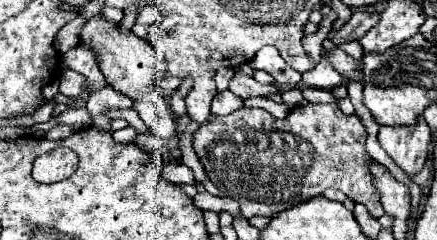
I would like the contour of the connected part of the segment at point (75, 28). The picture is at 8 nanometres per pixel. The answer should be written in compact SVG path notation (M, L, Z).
M77 16L75 20L71 20L69 24L65 24L65 26L57 32L53 44L55 44L55 50L57 50L59 54L65 54L67 50L79 46L79 32L81 32L81 28L83 28L85 22L87 22L87 18Z

